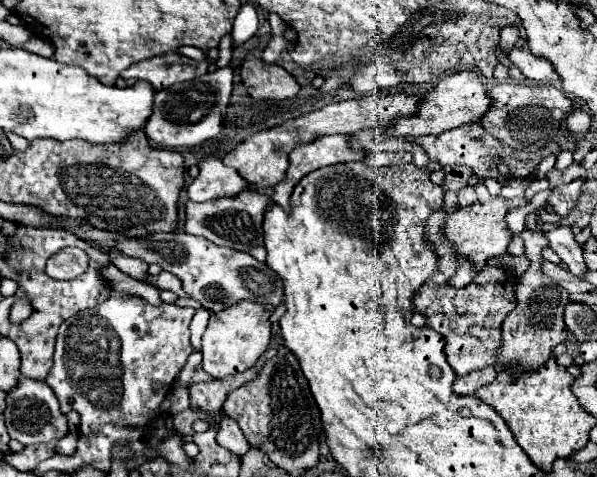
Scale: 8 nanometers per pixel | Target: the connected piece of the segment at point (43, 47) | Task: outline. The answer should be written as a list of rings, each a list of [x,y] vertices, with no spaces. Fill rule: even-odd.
[[[32,36],[22,48],[28,50],[28,52],[34,52],[38,56],[44,56],[44,58],[52,58],[54,56],[54,46],[50,44],[50,40],[46,40],[42,36]]]

